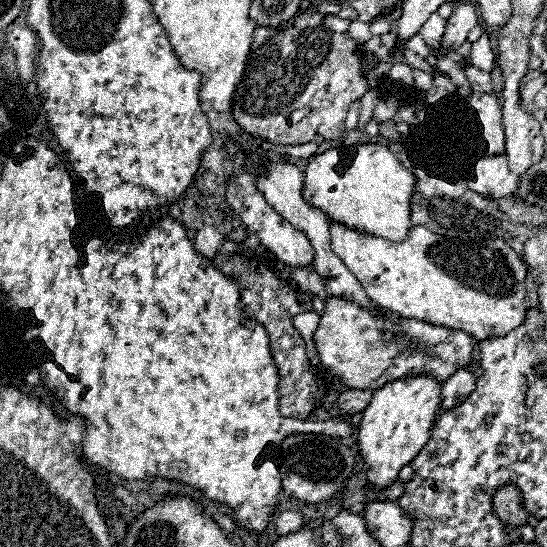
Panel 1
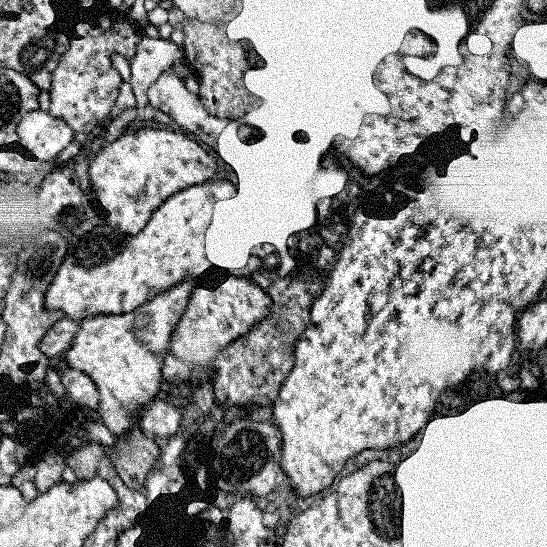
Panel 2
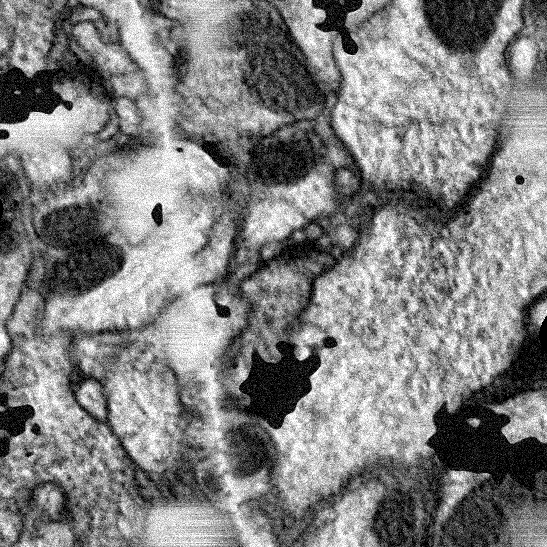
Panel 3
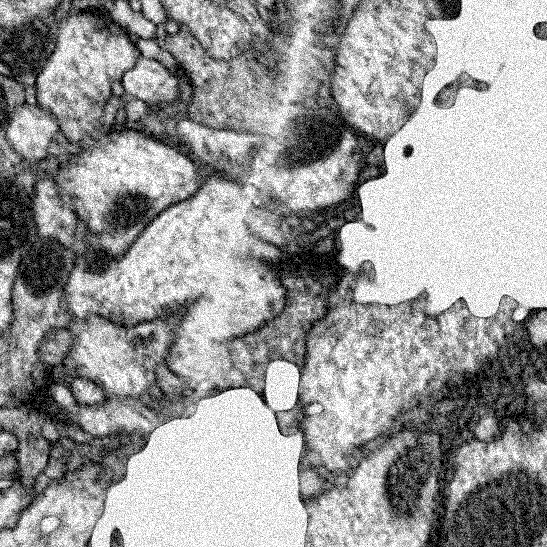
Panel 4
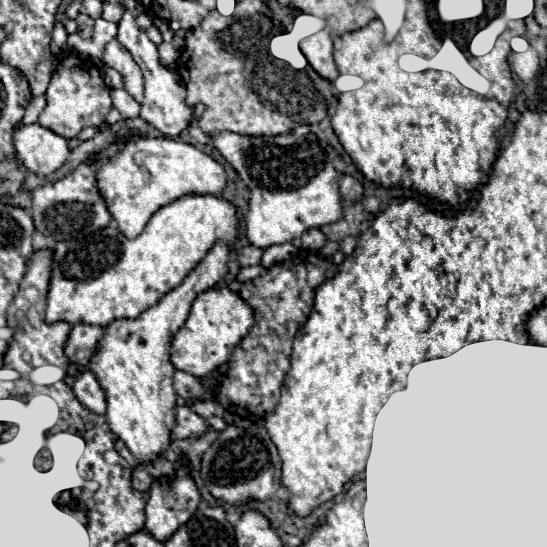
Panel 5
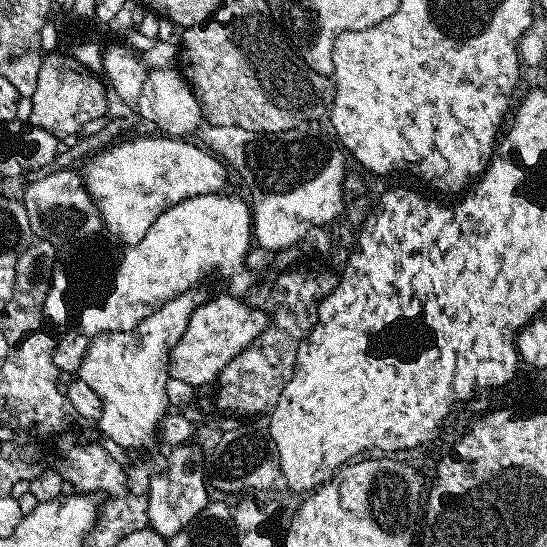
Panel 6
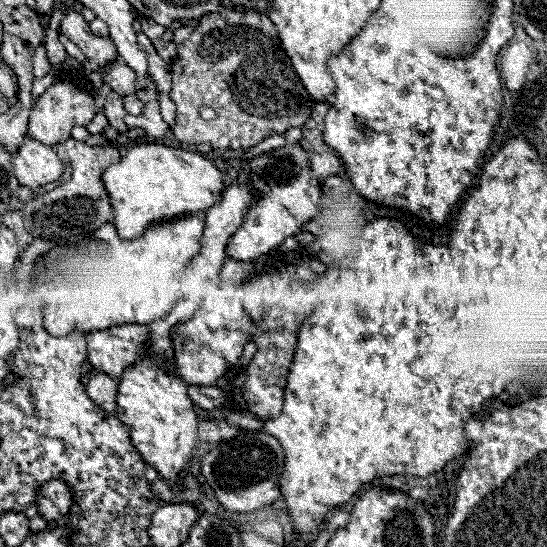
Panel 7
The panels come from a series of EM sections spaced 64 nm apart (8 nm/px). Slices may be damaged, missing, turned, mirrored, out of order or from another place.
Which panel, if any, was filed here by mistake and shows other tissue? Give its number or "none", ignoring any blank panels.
none

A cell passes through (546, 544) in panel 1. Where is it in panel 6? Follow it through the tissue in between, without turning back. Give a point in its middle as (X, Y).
(1, 517)

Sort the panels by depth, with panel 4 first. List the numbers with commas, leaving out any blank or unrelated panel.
4, 2, 6, 5, 3, 7, 1

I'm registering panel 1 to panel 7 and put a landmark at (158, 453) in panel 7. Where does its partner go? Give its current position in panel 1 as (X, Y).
(401, 448)

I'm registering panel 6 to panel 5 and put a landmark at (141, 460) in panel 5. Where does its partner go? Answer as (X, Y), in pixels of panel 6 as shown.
(141, 466)

